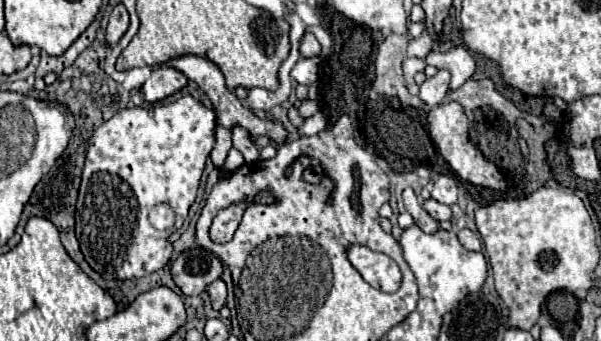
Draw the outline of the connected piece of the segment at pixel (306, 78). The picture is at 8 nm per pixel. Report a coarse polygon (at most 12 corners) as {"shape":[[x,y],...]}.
{"shape":[[301,58],[291,78],[311,86],[319,78],[321,58]]}

